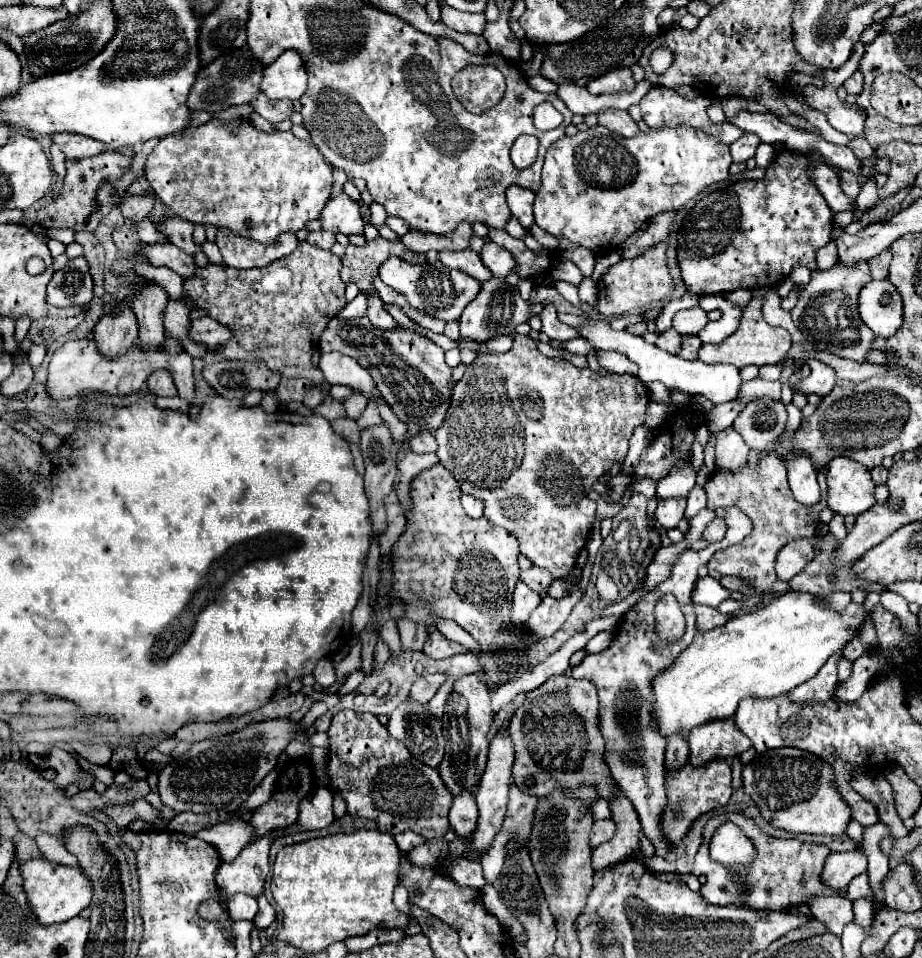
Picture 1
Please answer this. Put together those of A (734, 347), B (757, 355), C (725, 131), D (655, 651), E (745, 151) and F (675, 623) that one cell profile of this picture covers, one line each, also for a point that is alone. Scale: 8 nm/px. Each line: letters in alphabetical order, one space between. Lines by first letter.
A B
C
D
E
F

